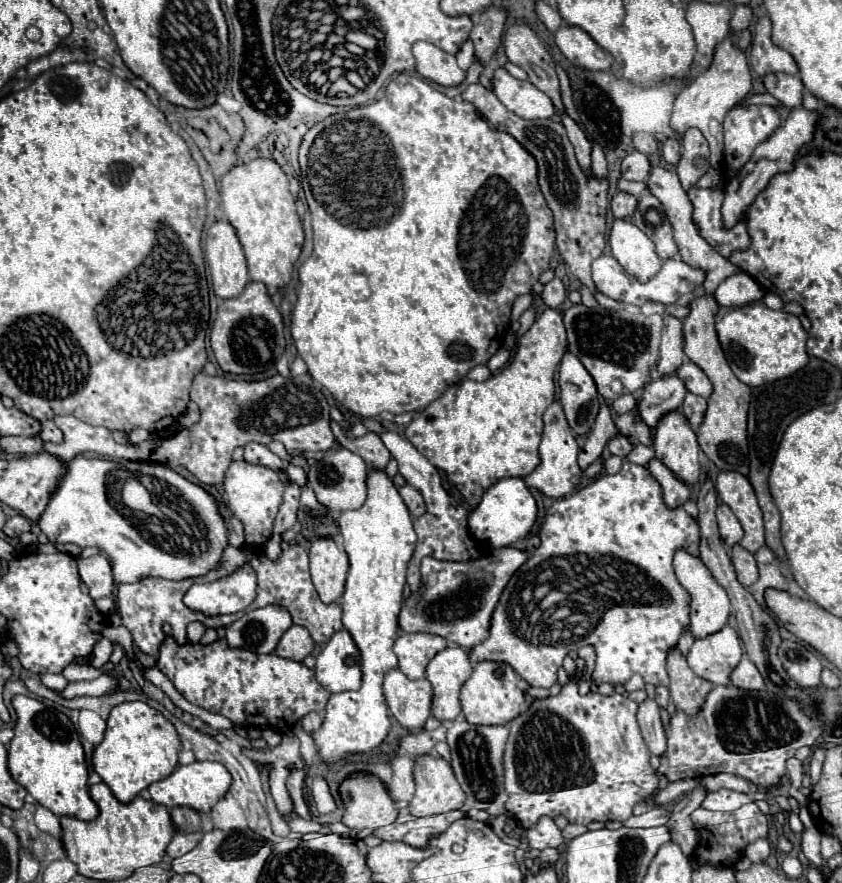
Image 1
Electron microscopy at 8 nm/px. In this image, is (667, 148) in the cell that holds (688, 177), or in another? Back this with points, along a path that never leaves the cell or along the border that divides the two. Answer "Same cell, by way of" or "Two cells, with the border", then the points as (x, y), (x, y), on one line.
Two cells, with the border (674, 168), (681, 159), (682, 148), (679, 139)

